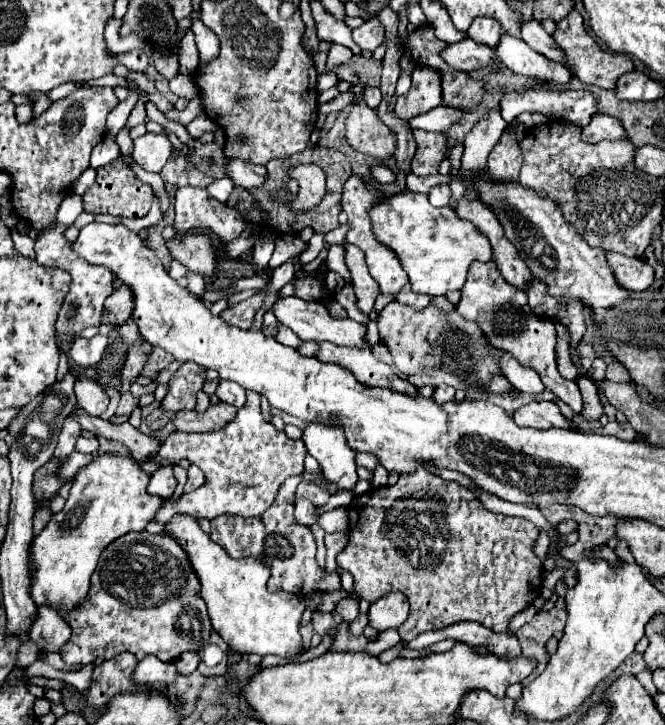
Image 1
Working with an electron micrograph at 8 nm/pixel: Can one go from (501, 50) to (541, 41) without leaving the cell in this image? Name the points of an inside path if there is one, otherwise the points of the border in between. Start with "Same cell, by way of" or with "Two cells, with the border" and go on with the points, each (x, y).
Two cells, with the border (522, 37), (527, 46), (536, 50), (539, 54), (544, 54), (545, 58), (567, 65)

